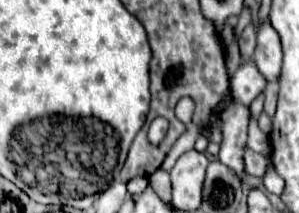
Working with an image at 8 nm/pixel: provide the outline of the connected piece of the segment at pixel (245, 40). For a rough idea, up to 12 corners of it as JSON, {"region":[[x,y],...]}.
{"region":[[250,23],[240,35],[242,61],[256,49],[256,27]]}

